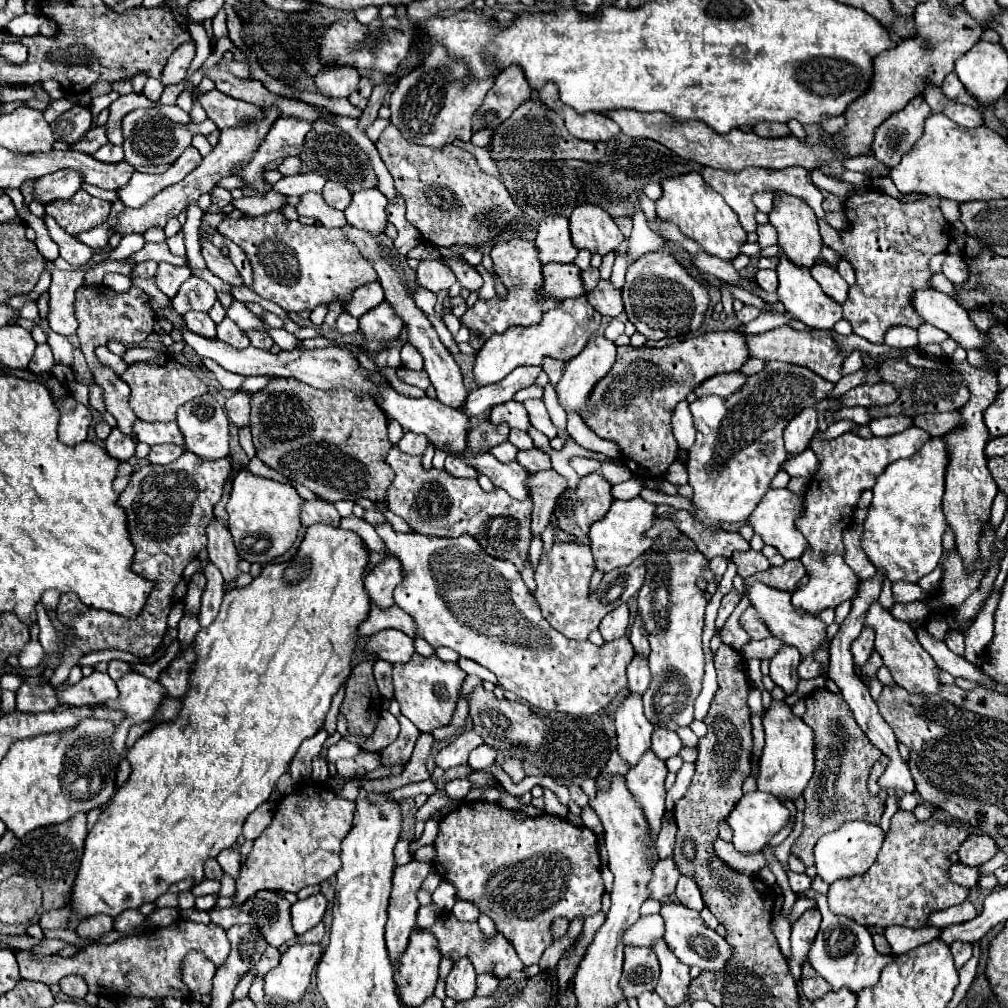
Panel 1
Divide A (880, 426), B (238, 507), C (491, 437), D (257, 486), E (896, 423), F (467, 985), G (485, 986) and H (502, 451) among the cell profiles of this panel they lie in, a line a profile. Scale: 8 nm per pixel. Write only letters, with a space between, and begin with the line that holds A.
A E
B D
C
F
G
H

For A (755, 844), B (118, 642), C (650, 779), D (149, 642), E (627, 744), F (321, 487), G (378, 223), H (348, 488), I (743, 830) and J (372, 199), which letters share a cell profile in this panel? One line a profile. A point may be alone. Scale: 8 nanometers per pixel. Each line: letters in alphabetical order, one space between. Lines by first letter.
A I
B D
C
E
F H
G J

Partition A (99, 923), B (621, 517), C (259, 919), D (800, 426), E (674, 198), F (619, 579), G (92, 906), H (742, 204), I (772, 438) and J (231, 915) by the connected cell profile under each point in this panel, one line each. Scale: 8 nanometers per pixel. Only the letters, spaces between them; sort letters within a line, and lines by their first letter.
A
B
C J
D
E
F
G
H
I

